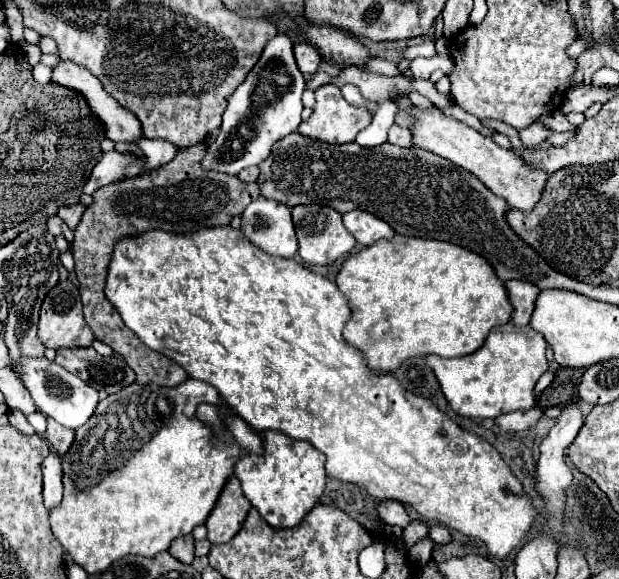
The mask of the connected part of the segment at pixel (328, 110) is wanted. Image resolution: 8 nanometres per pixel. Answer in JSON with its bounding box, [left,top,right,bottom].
[299,85,373,145]

